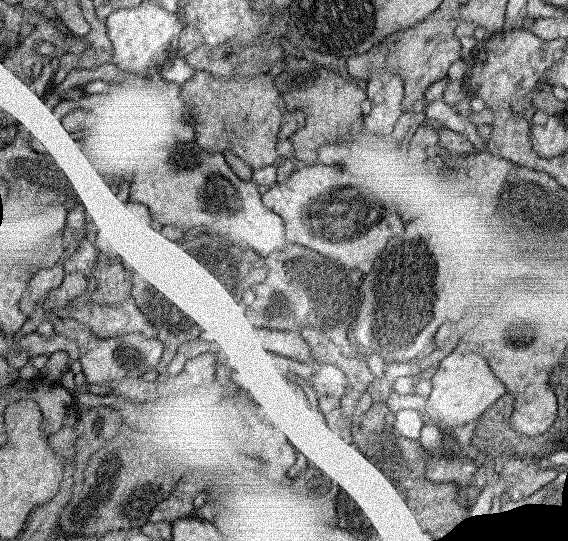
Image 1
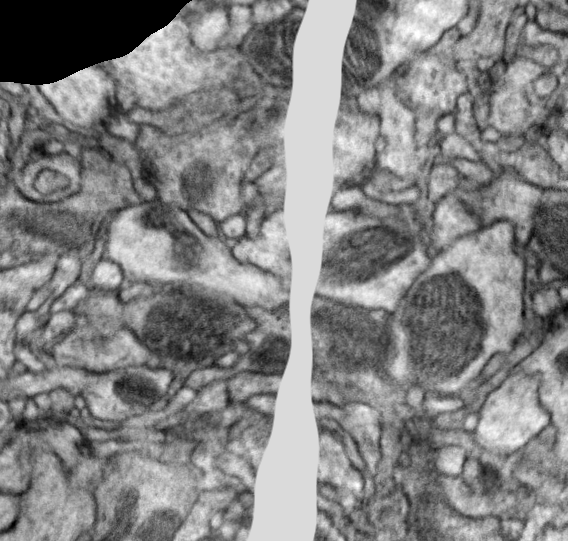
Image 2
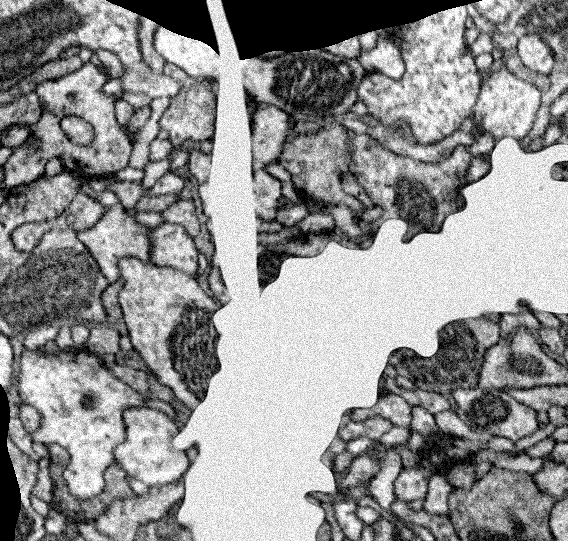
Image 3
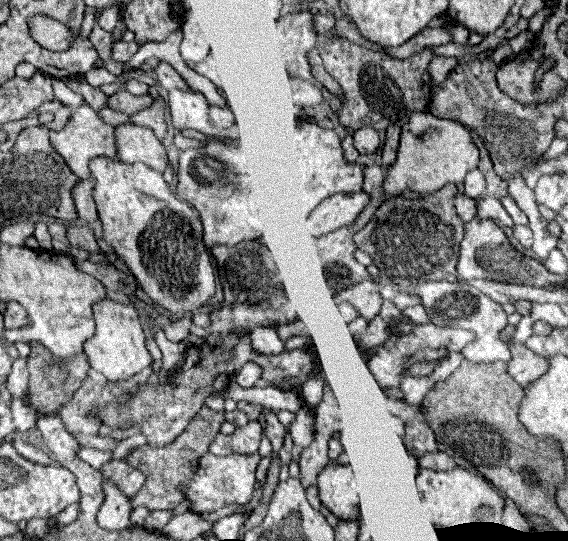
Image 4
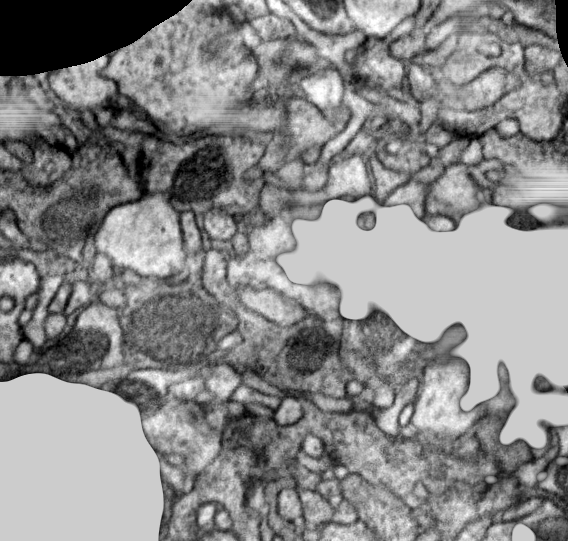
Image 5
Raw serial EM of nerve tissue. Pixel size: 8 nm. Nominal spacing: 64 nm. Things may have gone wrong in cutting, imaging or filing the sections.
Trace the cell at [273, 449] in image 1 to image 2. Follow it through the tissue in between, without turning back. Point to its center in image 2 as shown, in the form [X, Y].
[324, 459]

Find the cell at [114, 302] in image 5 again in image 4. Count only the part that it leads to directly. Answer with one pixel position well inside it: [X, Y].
[465, 207]

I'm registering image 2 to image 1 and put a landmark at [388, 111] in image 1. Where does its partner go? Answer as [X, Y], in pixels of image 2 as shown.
[402, 146]

